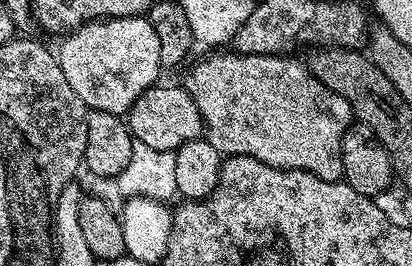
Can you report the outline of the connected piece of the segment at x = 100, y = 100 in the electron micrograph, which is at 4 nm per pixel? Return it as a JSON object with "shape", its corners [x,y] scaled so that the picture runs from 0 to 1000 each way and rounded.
{"shape":[[[299,60],[284,75],[228,75],[153,139],[141,222],[160,308],[214,410],[299,440],[325,380],[381,312],[393,282],[383,218],[383,128],[367,71]]]}

